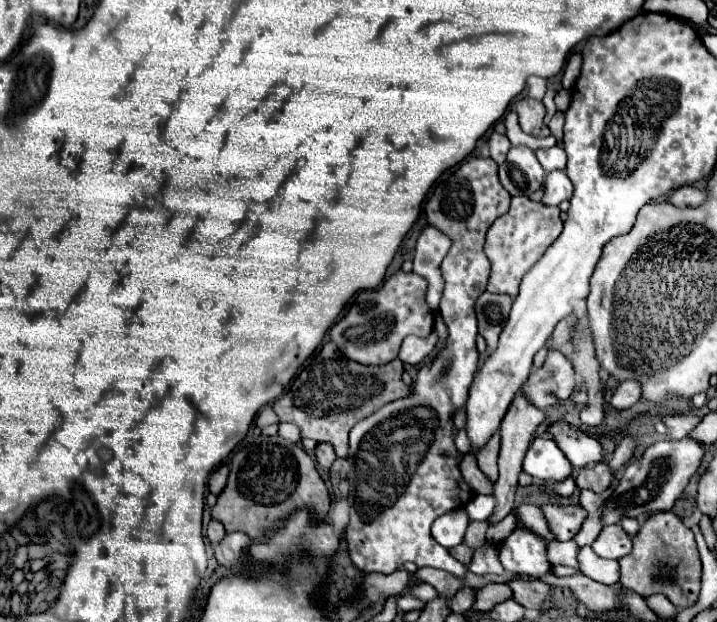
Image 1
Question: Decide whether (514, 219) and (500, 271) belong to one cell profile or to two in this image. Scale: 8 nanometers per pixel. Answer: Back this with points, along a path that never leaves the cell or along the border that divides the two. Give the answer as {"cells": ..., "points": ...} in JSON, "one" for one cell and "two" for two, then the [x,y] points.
{"cells":"one","points":[[521,232],[506,263]]}

